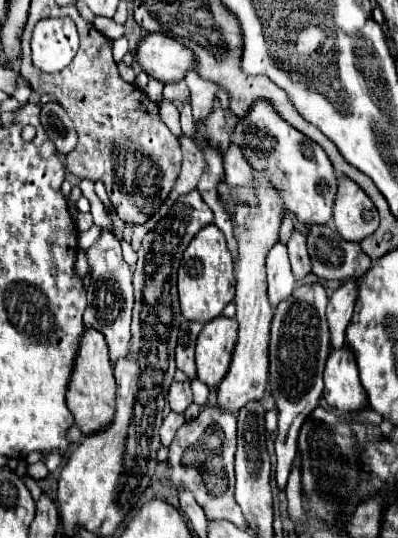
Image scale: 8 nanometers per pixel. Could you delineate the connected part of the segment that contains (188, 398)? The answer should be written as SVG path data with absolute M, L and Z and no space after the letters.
M173 382L167 394L167 402L173 412L185 412L189 404L193 404L191 382Z

